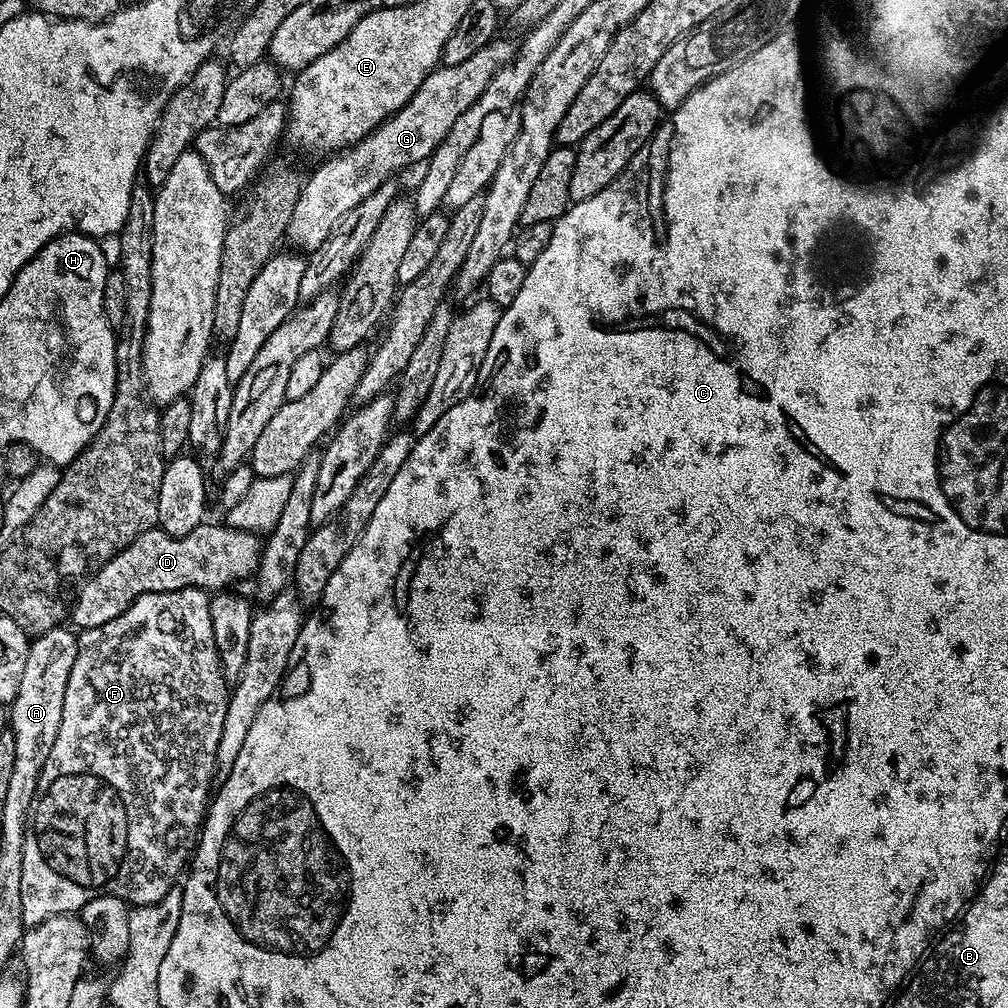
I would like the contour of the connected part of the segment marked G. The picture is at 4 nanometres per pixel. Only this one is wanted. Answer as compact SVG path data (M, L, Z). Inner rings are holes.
M497 38L490 41L482 50L477 50L466 62L458 62L458 66L438 66L418 86L418 90L388 120L384 120L369 136L356 144L350 145L335 154L329 155L325 164L320 164L312 172L312 177L303 181L298 202L294 202L294 214L290 214L287 243L293 249L304 254L311 254L330 238L334 226L362 198L370 198L370 194L382 186L382 182L393 179L403 168L411 164L423 165L441 142L450 134L450 126L478 102L482 90L490 86L494 74L507 66L518 55L517 41Z

